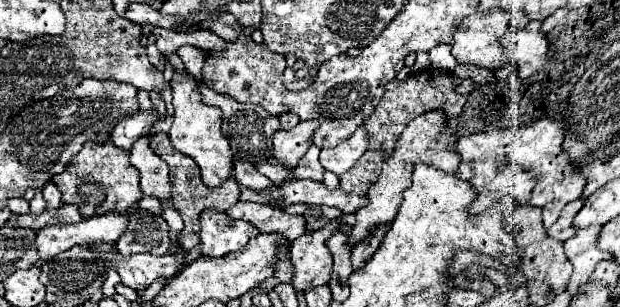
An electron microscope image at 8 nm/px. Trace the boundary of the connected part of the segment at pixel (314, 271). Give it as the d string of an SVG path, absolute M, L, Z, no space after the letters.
M331 221L323 229L305 233L301 239L291 243L291 263L295 269L291 285L295 291L309 291L329 281L333 259L325 247L325 239L337 229L339 221Z

